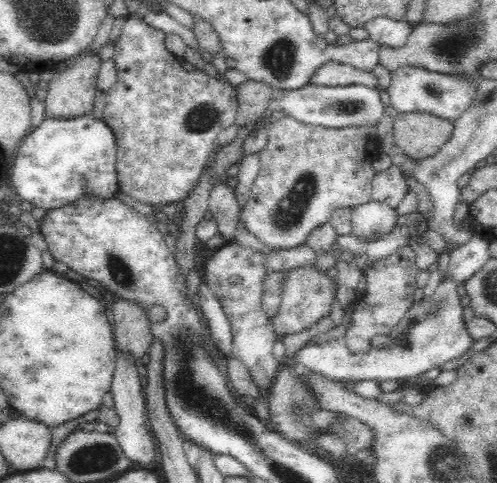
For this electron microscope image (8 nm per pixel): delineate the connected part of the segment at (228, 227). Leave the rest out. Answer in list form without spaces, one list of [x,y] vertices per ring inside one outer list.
[[[222,181],[216,182],[209,196],[209,212],[218,223],[218,232],[224,238],[233,239],[241,218],[240,210],[242,206],[237,201],[233,188]]]

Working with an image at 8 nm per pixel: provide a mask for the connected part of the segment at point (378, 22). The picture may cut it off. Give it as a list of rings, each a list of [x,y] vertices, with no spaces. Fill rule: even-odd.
[[[376,17],[362,26],[365,28],[376,44],[384,44],[399,47],[406,44],[412,32],[412,24],[400,20],[392,20],[388,17]]]

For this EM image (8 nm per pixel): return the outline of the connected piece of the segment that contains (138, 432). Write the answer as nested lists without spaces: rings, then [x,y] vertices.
[[[118,352],[115,358],[115,373],[111,382],[111,393],[113,394],[114,408],[120,417],[120,424],[112,430],[113,435],[118,439],[120,448],[130,462],[148,464],[156,458],[154,448],[154,435],[150,431],[147,422],[146,401],[144,387],[140,383],[140,374],[136,367],[136,361],[132,352]]]

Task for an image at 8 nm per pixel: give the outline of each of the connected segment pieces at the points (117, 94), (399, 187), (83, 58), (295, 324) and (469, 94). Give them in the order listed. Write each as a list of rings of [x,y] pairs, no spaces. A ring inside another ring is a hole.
[[[126,17],[121,35],[114,41],[117,82],[107,92],[103,115],[116,138],[119,190],[155,208],[178,203],[191,193],[215,150],[218,135],[236,124],[238,108],[236,86],[188,67],[166,49],[165,36],[143,18]]]
[[[400,161],[388,169],[377,172],[372,179],[372,198],[396,208],[408,192],[408,184],[400,168]]]
[[[96,49],[85,55],[77,55],[76,60],[66,67],[66,70],[54,74],[50,80],[49,87],[46,88],[48,96],[44,100],[46,118],[74,118],[74,116],[84,116],[92,111],[95,102],[97,79],[101,64],[99,50]]]
[[[306,265],[283,271],[285,277],[280,287],[281,301],[275,315],[271,317],[273,327],[278,335],[296,334],[315,326],[315,323],[330,316],[332,302],[336,298],[339,286],[337,277],[328,277],[328,273],[318,271],[316,265]]]
[[[402,65],[400,70],[391,72],[391,76],[392,81],[387,92],[390,95],[391,106],[398,113],[422,112],[437,118],[446,118],[452,123],[468,110],[478,86],[472,79],[466,79],[466,76],[429,72],[418,65]]]

